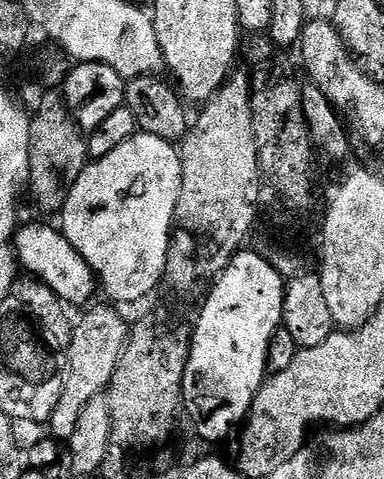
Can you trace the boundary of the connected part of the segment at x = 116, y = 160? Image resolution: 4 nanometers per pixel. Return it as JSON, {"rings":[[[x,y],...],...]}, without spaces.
{"rings":[[[136,132],[128,140],[124,140],[124,144],[120,144],[120,148],[112,148],[112,152],[108,152],[108,156],[103,158],[95,158],[87,161],[86,167],[80,172],[80,176],[76,180],[76,184],[70,186],[70,191],[66,197],[66,202],[62,205],[60,211],[60,231],[67,238],[68,244],[72,246],[84,258],[94,271],[97,281],[100,283],[101,289],[106,289],[106,294],[115,303],[118,302],[138,302],[141,298],[146,298],[154,289],[157,288],[158,282],[163,281],[166,273],[166,257],[168,256],[168,248],[170,247],[170,236],[174,229],[174,213],[176,212],[176,204],[180,200],[180,184],[182,183],[182,160],[179,151],[175,149],[171,143],[160,140],[160,136],[152,136],[151,134],[143,134]]]}

